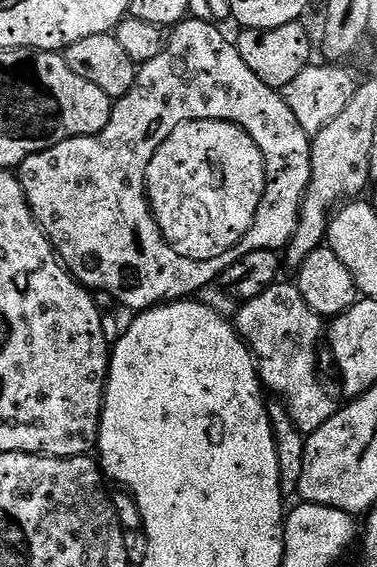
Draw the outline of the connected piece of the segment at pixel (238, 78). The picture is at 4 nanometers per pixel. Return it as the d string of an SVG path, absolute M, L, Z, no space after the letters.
M191 16L179 22L171 33L167 35L164 50L158 52L158 56L154 56L154 60L143 63L143 65L137 69L136 83L132 85L130 92L126 92L124 98L119 99L119 101L113 105L116 107L113 108L112 115L108 118L108 123L106 123L106 118L103 125L99 127L101 130L93 132L93 134L85 138L71 138L65 142L58 143L56 146L51 146L48 150L43 150L34 156L30 156L18 167L20 187L24 190L28 207L32 210L32 215L36 217L36 223L40 226L41 230L44 231L44 235L47 236L48 241L51 242L57 258L64 263L65 268L70 271L72 277L75 278L81 286L86 286L93 292L99 292L99 290L101 290L102 293L109 294L114 301L121 302L124 306L129 306L132 312L151 310L154 306L199 295L196 293L198 293L203 286L208 286L211 282L215 283L226 268L236 259L233 253L227 252L207 260L193 261L189 265L191 266L191 272L177 272L177 270L174 269L178 264L181 265L181 256L178 252L174 252L172 245L162 236L162 232L156 223L156 217L152 215L152 208L148 205L148 196L144 188L146 168L154 156L154 152L168 139L170 132L174 132L174 128L178 128L187 122L201 122L202 120L232 122L236 126L241 126L254 140L254 144L258 144L264 162L265 189L264 196L258 206L258 212L255 214L255 220L244 236L242 246L246 252L258 250L281 251L286 248L298 226L302 198L304 194L307 193L309 180L312 178L312 138L307 132L302 130L302 126L298 124L297 117L294 116L293 112L290 112L290 108L287 107L286 100L283 99L281 91L276 90L272 86L262 84L262 80L258 80L258 76L254 76L254 72L250 72L250 68L246 68L246 60L242 60L242 56L238 56L238 48L236 47L235 41L227 38L219 28L221 28L219 25L213 24L211 21L204 21Z

